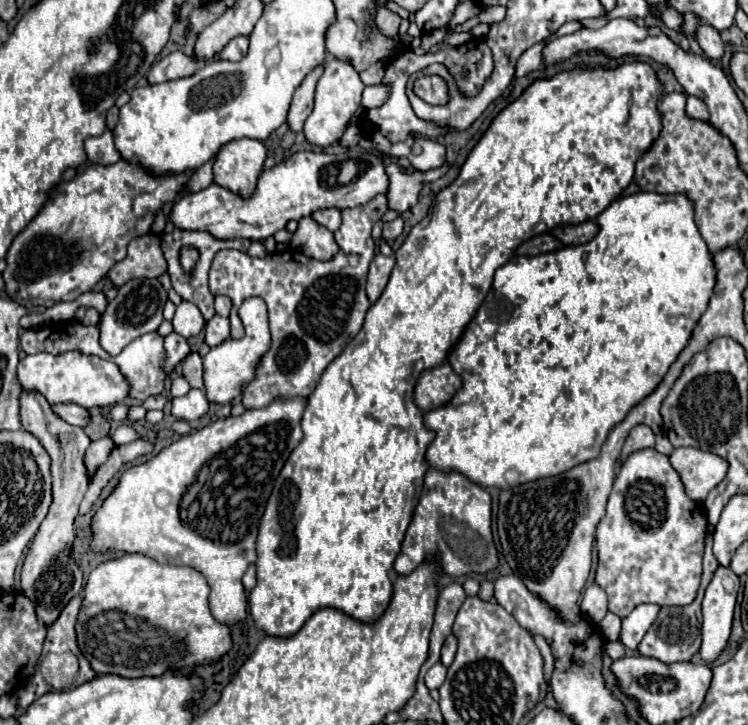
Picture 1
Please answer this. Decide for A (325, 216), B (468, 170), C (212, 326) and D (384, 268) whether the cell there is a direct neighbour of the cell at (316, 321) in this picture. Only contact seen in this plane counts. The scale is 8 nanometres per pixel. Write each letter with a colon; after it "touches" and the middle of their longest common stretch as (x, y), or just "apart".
A: touches (340, 222)
B: touches (341, 351)
C: touches (229, 327)
D: touches (366, 278)

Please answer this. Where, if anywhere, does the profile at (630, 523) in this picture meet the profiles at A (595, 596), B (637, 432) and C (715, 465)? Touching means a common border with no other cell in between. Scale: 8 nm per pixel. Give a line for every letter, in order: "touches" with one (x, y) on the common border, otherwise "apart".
A: touches (605, 594)
B: touches (636, 450)
C: touches (681, 483)

